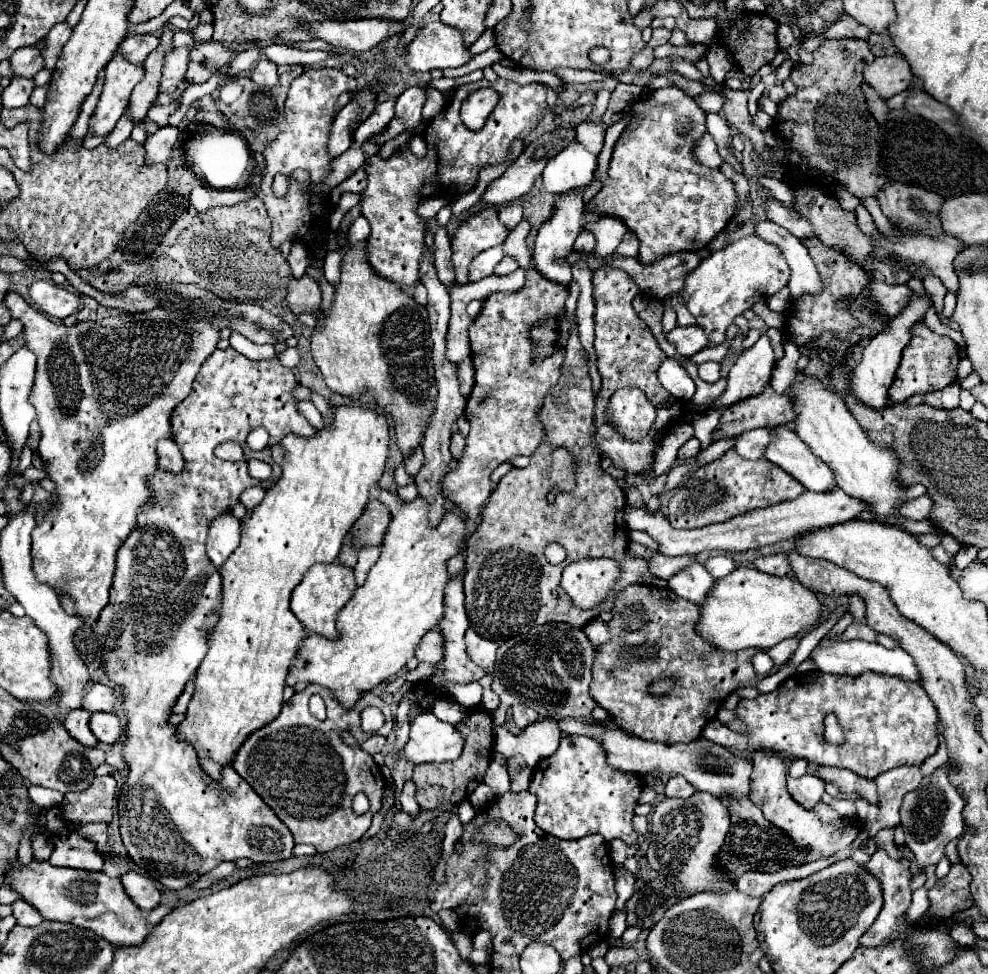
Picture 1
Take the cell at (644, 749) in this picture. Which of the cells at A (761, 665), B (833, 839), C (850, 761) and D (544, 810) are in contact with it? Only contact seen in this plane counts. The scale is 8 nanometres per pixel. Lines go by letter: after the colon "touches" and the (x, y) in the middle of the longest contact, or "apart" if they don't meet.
A: apart
B: touches (750, 775)
C: touches (722, 745)
D: touches (613, 767)

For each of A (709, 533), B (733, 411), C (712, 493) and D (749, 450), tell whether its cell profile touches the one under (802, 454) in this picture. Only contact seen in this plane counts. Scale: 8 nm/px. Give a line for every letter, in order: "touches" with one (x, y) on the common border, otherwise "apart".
A: touches (821, 491)
B: touches (780, 424)
C: touches (786, 472)
D: touches (767, 443)

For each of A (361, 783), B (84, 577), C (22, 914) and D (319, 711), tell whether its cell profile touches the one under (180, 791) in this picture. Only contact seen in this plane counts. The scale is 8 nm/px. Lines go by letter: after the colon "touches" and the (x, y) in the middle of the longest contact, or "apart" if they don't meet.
A: touches (264, 802)
B: touches (115, 560)
C: apart
D: apart

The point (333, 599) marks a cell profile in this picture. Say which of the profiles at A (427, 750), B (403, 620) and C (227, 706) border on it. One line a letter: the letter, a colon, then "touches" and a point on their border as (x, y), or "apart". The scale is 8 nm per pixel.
A: apart
B: touches (335, 623)
C: touches (296, 586)

